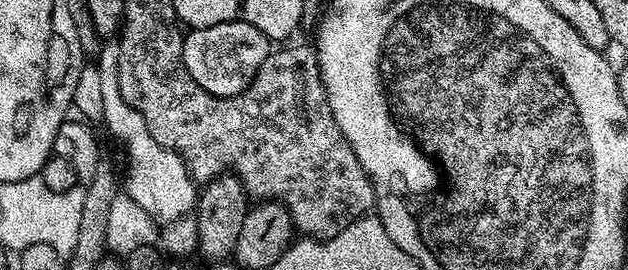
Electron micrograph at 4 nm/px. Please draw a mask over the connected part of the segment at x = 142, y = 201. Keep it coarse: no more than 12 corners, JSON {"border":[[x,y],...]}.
{"border":[[118,47],[95,65],[103,126],[129,153],[124,193],[158,224],[188,218],[198,183],[123,100]]}

